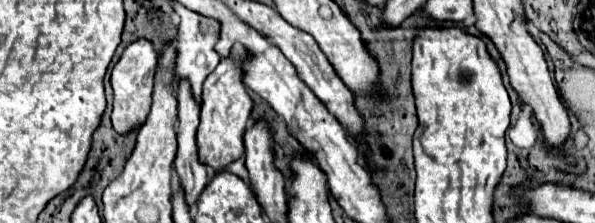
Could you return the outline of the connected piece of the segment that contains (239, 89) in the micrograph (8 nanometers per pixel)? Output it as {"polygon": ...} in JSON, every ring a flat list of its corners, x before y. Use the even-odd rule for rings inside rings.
{"polygon":[[236,44,228,58,220,60,216,70,206,78,202,92,202,114,198,126,198,146,200,158,204,164,212,166,216,172,226,164,244,156,244,132,252,112,252,96,244,84,244,62,250,60,248,50,242,44]]}

